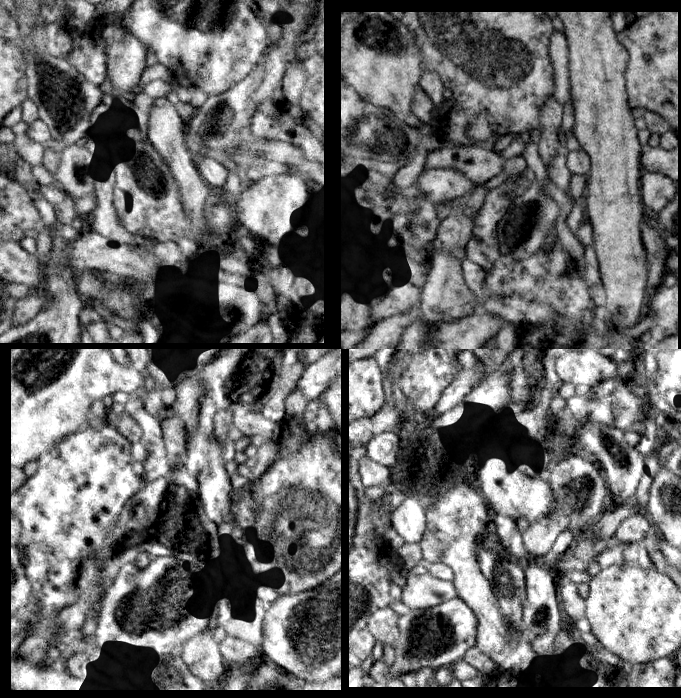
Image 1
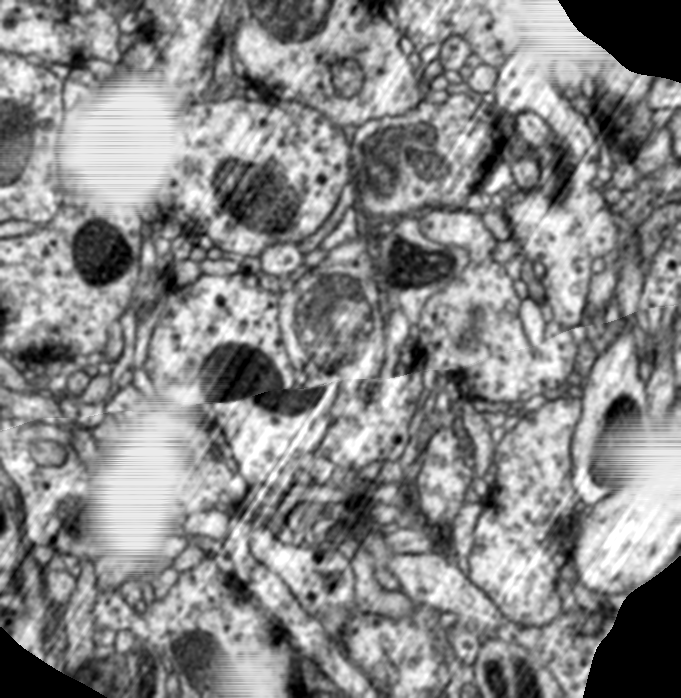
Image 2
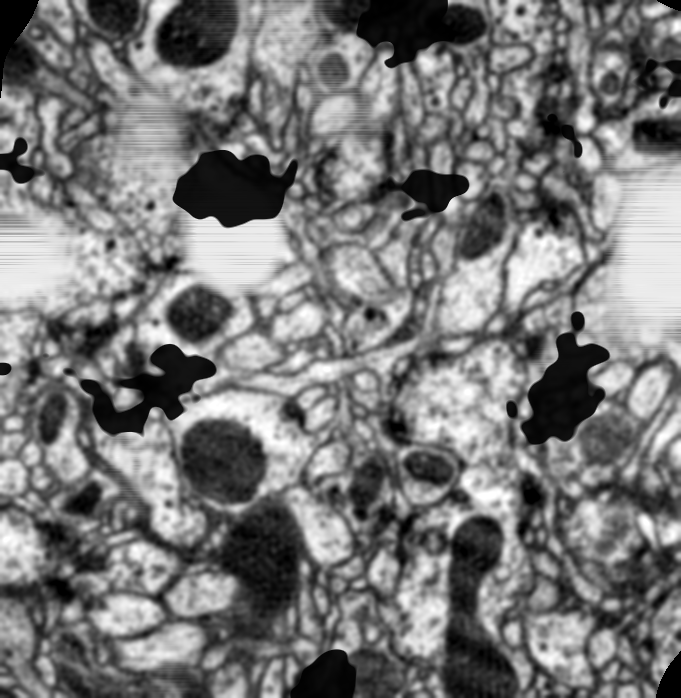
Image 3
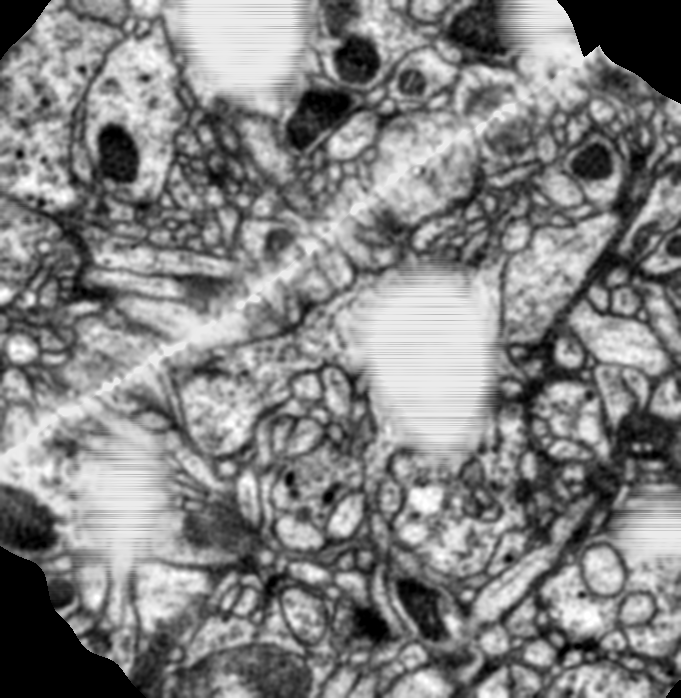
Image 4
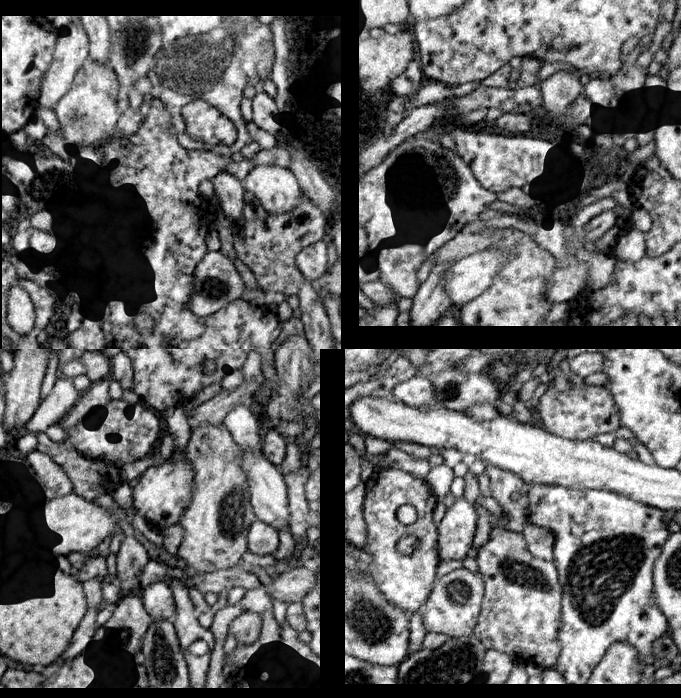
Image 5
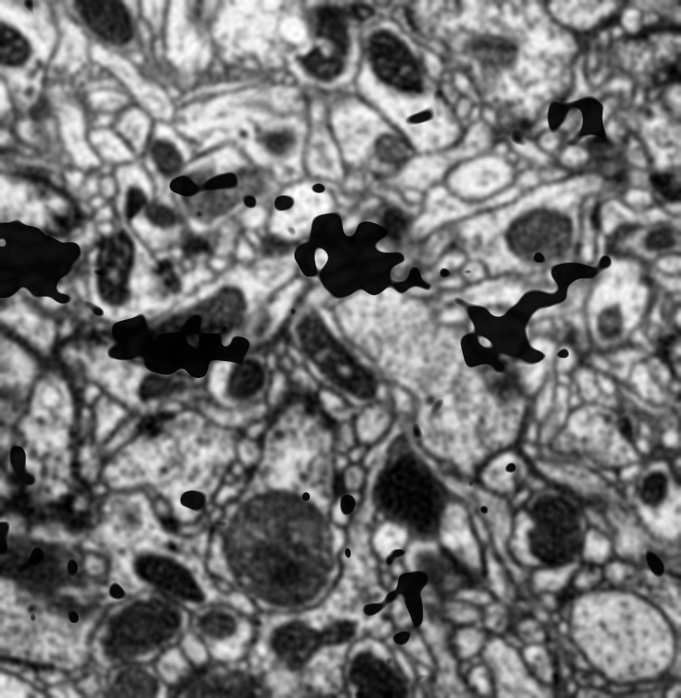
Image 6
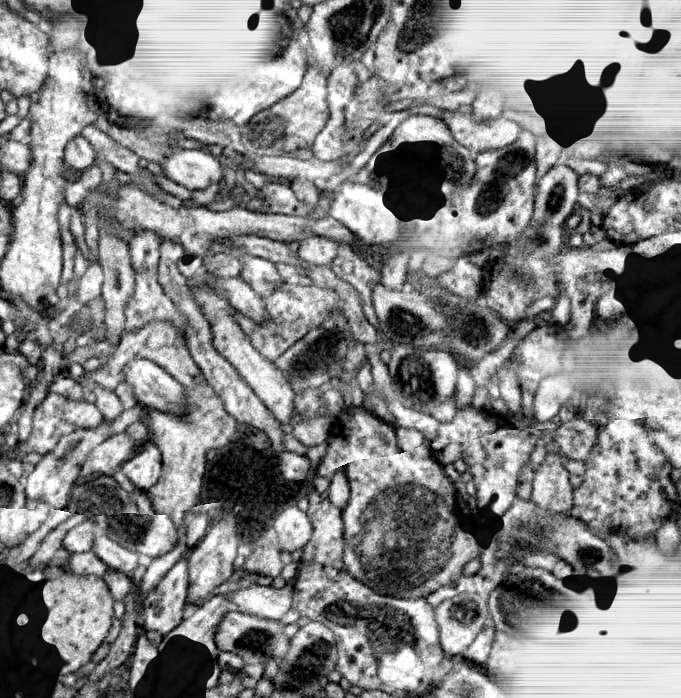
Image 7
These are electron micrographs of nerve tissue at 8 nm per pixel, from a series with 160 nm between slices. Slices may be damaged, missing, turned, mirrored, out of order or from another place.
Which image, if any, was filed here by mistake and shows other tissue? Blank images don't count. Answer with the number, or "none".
2

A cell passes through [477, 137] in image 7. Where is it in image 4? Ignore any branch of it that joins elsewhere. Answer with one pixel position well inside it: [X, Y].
[15, 386]

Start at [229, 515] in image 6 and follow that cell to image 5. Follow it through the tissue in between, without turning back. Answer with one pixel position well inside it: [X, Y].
[406, 581]

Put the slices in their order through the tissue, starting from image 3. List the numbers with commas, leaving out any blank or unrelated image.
3, 5, 4, 1, 7, 6

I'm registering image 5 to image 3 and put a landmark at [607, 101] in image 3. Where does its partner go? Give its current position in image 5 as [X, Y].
[165, 667]

